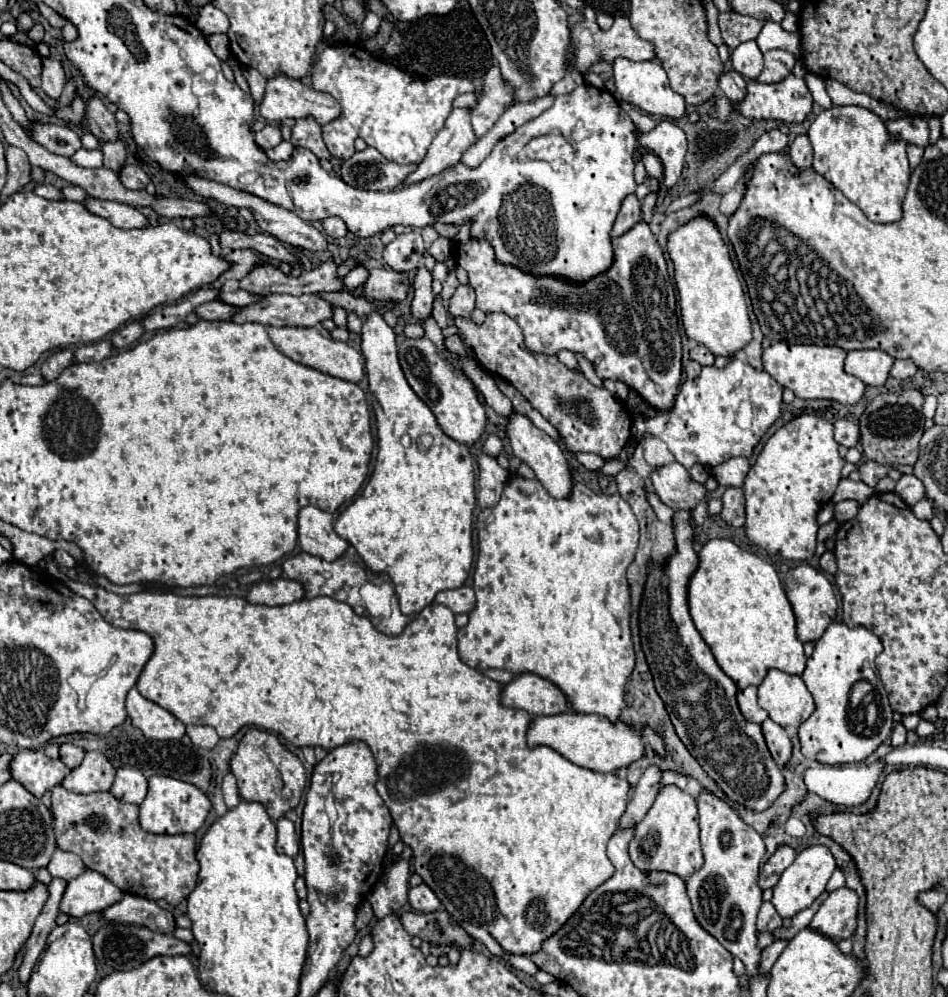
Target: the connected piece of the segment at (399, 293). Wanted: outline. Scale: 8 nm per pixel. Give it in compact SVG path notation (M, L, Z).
M372 269L366 281L366 295L378 301L404 301L410 289L410 281L404 273L394 269Z

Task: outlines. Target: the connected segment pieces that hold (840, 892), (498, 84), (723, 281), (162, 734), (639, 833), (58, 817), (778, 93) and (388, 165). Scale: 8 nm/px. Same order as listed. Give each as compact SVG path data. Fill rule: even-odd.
M842 887L828 895L808 927L830 937L832 941L850 939L856 929L856 913L858 895L852 889Z
M496 65L486 73L484 85L480 91L482 91L482 97L476 109L472 111L472 127L478 139L500 119L500 115L514 101L514 87L510 87L510 83L502 79L500 67Z
M698 215L668 235L668 255L674 263L674 281L686 335L706 345L714 355L732 355L752 339L748 305L742 283L722 235L708 215Z
M134 687L126 697L126 711L132 719L132 725L142 729L148 739L156 741L174 741L182 739L186 733L186 725L178 721L172 713L162 709L160 705L148 701Z
M674 785L664 787L646 817L634 827L634 839L628 845L632 863L646 873L666 871L680 879L688 879L698 867L702 867L702 851L698 839L698 807L696 801Z
M62 785L52 789L52 815L58 847L82 857L88 869L108 877L124 893L152 901L166 899L176 907L194 891L198 879L196 835L148 833L138 823L138 805L124 803L112 793L78 795Z
M790 73L786 79L774 85L762 85L758 81L748 81L748 93L744 103L738 103L736 109L750 117L750 119L774 119L774 121L784 121L784 123L802 123L806 117L812 113L812 93L808 91L808 85L802 77L796 77Z
M374 147L356 151L348 161L342 163L342 179L358 189L388 191L404 185L406 177L416 171L416 163L400 165L382 157Z

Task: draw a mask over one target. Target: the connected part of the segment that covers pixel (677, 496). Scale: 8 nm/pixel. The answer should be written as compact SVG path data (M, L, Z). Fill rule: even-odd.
M680 463L658 467L652 473L652 487L660 501L672 509L694 509L706 497L706 487L688 481L688 471Z

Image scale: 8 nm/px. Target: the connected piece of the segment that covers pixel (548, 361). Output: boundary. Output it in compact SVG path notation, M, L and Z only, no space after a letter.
M488 313L482 325L476 325L472 319L454 319L458 335L480 361L480 365L506 379L516 387L542 417L556 427L560 441L570 453L596 453L602 459L616 459L624 445L630 439L630 417L624 413L624 407L612 397L608 389L594 387L582 373L566 369L556 357L532 353L524 345L522 329L514 319L504 313Z

